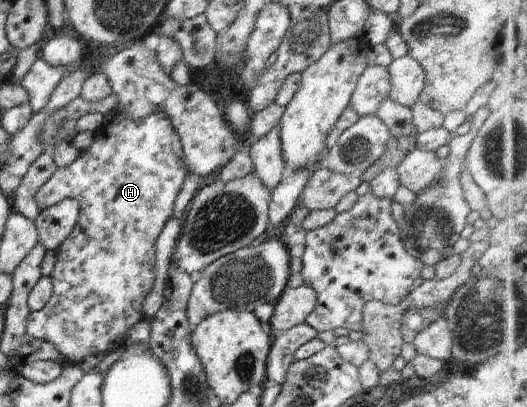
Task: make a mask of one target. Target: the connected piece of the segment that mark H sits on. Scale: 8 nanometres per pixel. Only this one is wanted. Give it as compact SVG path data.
M118 113L98 130L88 152L78 156L70 166L57 167L35 192L40 210L64 199L77 200L81 210L73 231L56 250L57 261L50 276L52 296L44 308L32 311L26 321L26 332L51 342L68 365L78 365L86 356L105 355L116 349L127 332L146 318L143 300L151 293L157 271L154 242L160 236L162 226L173 216L176 197L187 179L189 170L183 158L180 137L165 114L154 113L134 122Z

